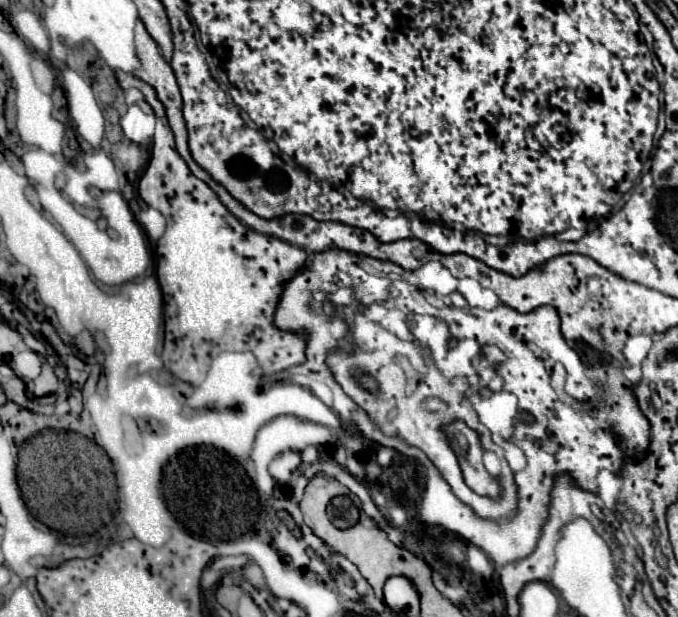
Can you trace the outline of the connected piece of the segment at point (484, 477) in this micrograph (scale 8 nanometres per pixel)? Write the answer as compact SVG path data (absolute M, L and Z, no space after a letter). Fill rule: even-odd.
M452 421L448 425L442 427L442 431L446 433L446 437L450 439L450 435L456 433L464 433L466 441L468 441L468 451L466 455L458 455L458 463L464 475L464 483L478 495L482 497L500 497L502 493L502 485L500 485L500 477L490 475L484 469L482 463L482 443L480 443L480 435L470 429L464 421Z

